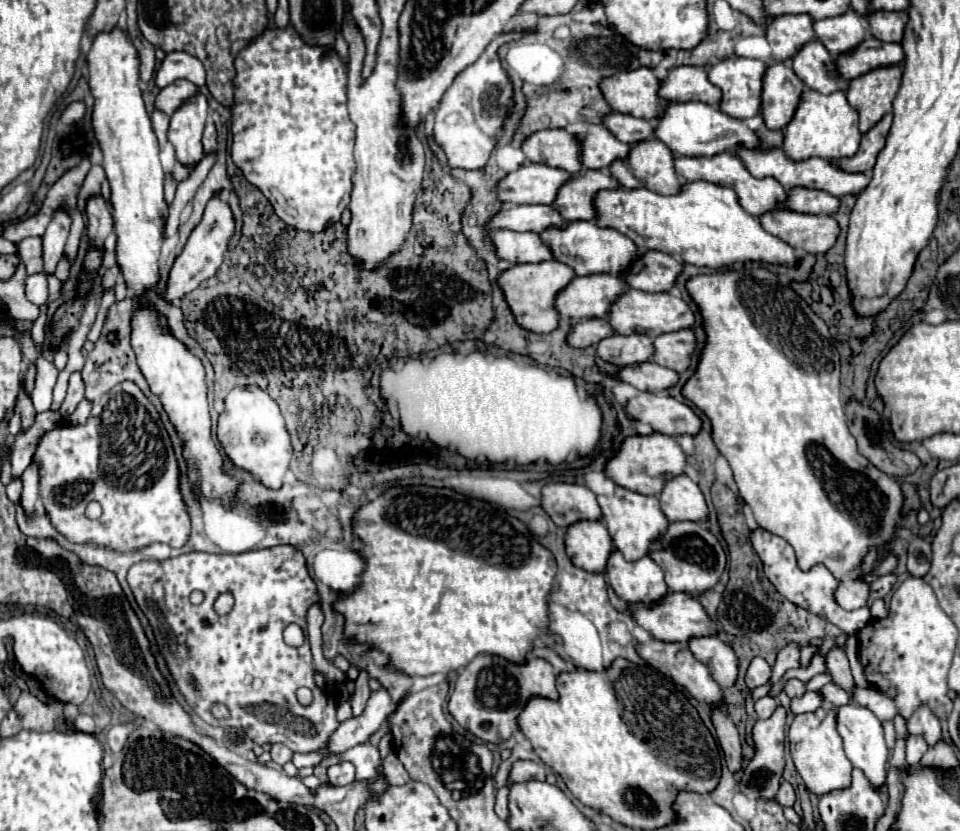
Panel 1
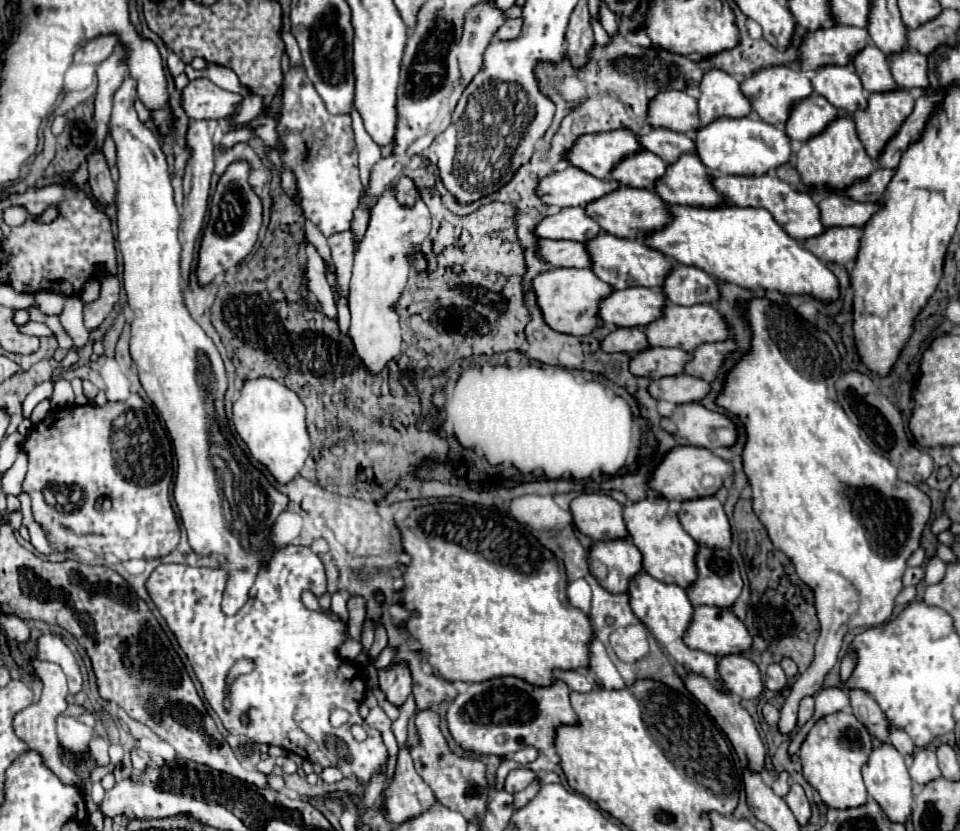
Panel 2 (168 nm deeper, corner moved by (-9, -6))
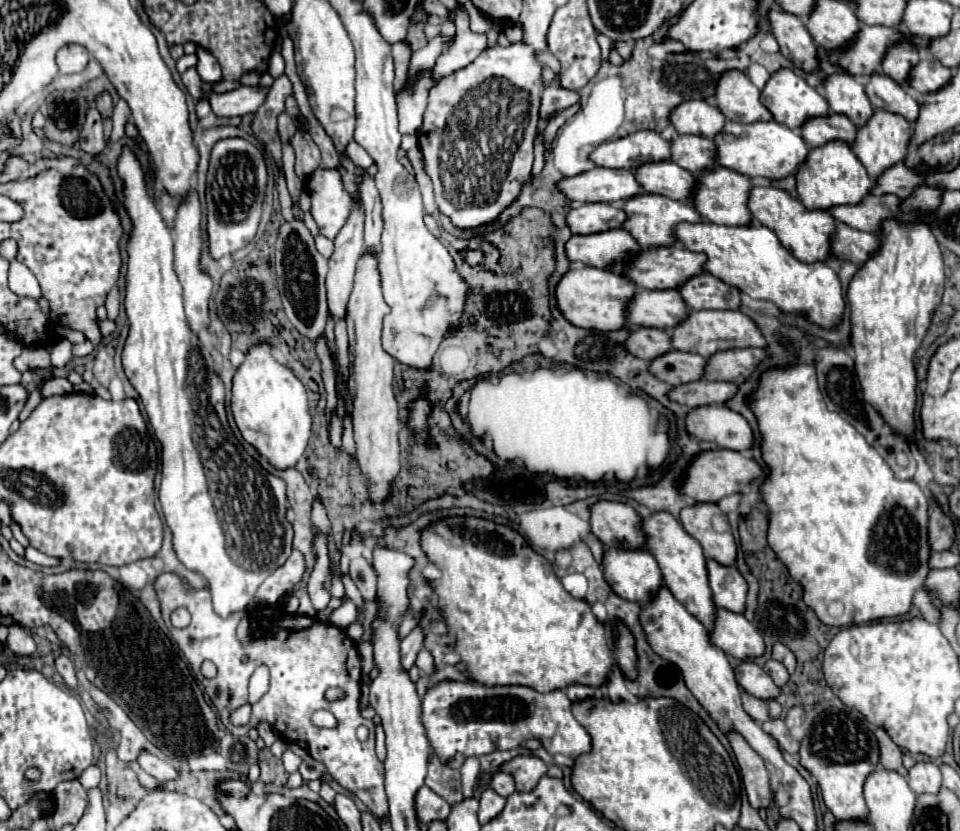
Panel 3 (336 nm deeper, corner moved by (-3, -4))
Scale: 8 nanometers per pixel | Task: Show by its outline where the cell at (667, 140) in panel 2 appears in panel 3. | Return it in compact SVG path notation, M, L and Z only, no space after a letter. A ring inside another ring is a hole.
M680 135L672 141L672 161L690 173L716 167L716 145L706 137Z

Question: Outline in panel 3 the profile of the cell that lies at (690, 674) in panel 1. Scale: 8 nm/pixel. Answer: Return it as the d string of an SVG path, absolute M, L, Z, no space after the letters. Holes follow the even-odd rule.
M728 733L728 739L730 739L730 745L738 759L750 805L754 809L766 809L772 801L772 793L770 793L768 769L766 769L762 757L746 743L746 739L742 735Z

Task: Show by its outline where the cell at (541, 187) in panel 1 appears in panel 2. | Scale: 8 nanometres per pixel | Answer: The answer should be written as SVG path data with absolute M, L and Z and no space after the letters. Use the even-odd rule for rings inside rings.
M566 167L564 171L550 173L540 179L536 187L536 195L544 205L550 207L582 207L610 191L614 191L620 183L604 183L582 169Z

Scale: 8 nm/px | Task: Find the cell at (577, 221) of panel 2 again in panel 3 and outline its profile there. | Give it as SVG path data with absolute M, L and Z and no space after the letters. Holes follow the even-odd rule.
M582 203L574 207L566 217L574 235L590 235L618 229L626 219L628 217L620 203Z

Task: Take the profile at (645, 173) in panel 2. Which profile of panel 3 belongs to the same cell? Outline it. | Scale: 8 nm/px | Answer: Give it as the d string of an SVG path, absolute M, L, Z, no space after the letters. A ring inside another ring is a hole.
M672 161L646 163L646 165L638 167L634 173L646 193L666 195L674 201L694 205L694 203L690 203L690 191L694 191L694 183L698 183L698 177L692 175L690 171L678 167L676 163L672 163Z

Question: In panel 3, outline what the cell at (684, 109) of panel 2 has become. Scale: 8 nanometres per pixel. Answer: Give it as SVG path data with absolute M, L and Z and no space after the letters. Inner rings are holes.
M692 99L692 101L678 105L672 111L670 121L678 133L714 139L722 131L726 117L720 113L714 99L712 101Z

